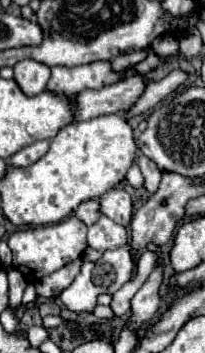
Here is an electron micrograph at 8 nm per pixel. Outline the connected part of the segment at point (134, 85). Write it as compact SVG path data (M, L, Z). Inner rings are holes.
M135 75L133 79L125 79L113 85L105 85L101 89L87 89L77 95L75 103L75 121L89 121L93 117L117 113L123 115L133 103L141 97L145 85L143 77Z

